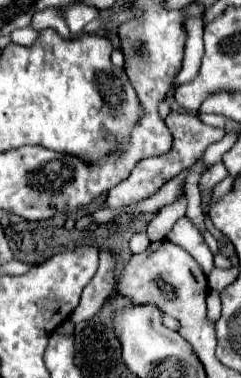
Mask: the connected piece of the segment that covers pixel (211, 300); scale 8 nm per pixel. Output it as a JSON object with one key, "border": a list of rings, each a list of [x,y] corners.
{"border":[[[209,291],[207,295],[207,309],[209,309],[209,319],[217,321],[219,313],[221,313],[221,299],[219,299],[219,291]]]}

